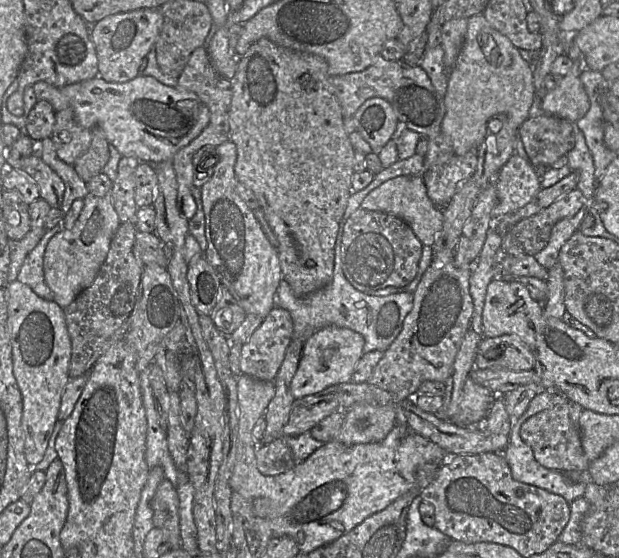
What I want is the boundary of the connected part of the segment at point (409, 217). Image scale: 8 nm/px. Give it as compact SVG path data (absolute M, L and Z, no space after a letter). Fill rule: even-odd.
M420 175L399 176L387 180L363 199L361 208L387 213L402 219L424 246L433 245L443 224L443 209L437 208L431 202Z

